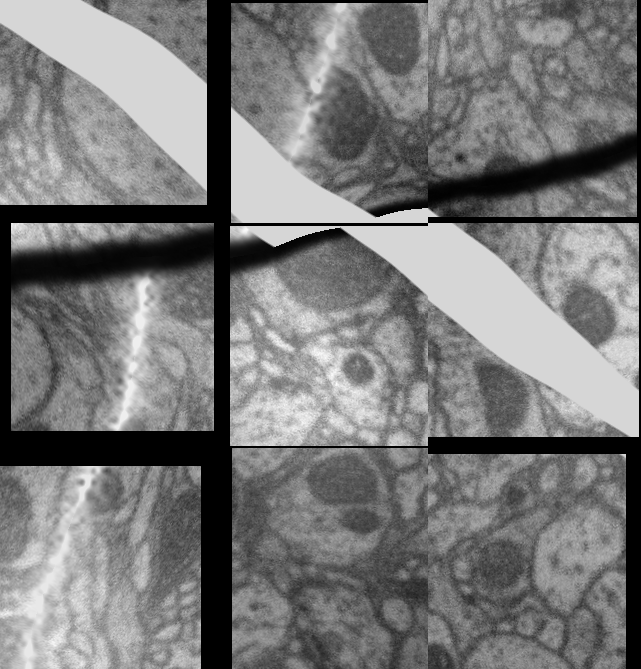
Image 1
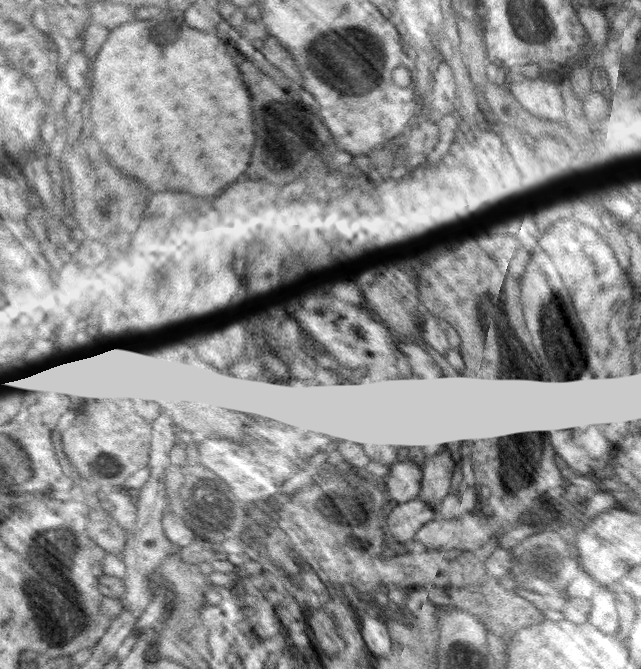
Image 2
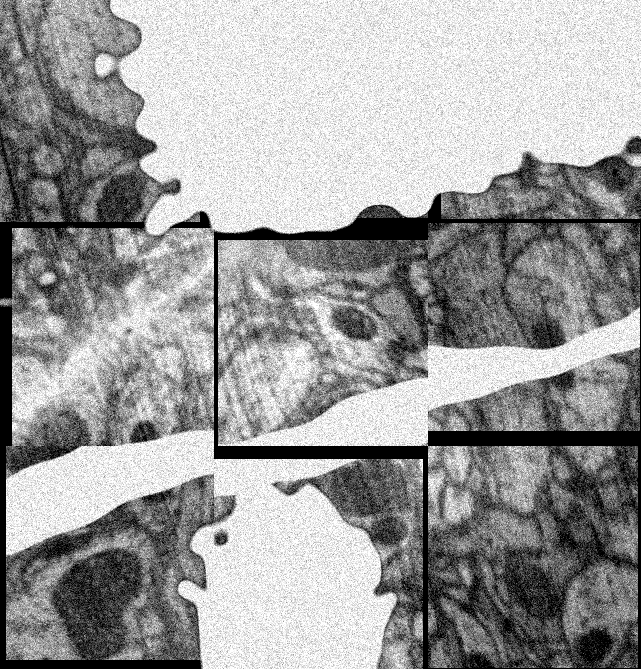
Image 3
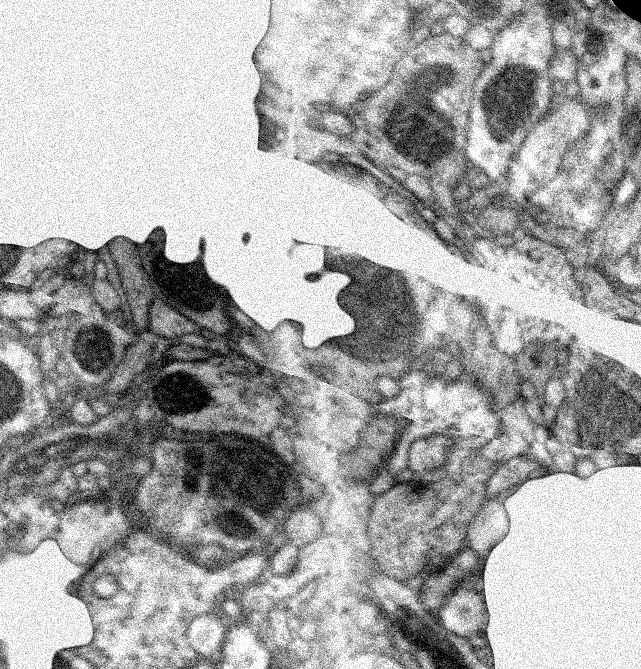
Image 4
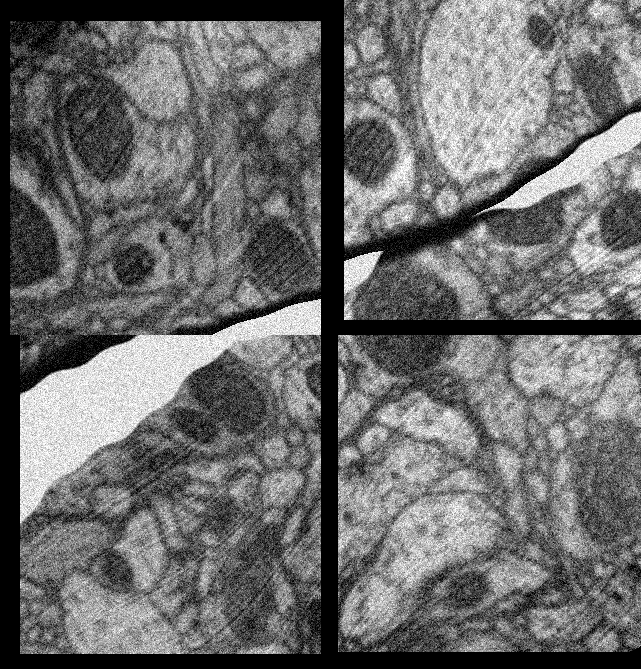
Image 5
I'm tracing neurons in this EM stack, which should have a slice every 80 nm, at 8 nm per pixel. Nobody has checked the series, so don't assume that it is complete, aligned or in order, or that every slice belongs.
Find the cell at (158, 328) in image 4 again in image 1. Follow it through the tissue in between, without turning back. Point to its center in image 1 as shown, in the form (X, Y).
(236, 359)

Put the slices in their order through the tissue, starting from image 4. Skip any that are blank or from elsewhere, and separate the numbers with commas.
4, 5, 3, 1, 2

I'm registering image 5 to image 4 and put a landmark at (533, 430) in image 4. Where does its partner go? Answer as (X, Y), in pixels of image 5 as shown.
(525, 461)

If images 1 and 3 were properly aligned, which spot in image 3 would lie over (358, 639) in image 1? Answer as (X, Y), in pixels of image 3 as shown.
(393, 653)

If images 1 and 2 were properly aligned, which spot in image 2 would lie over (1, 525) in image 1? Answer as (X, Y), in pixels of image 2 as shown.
(8, 458)

